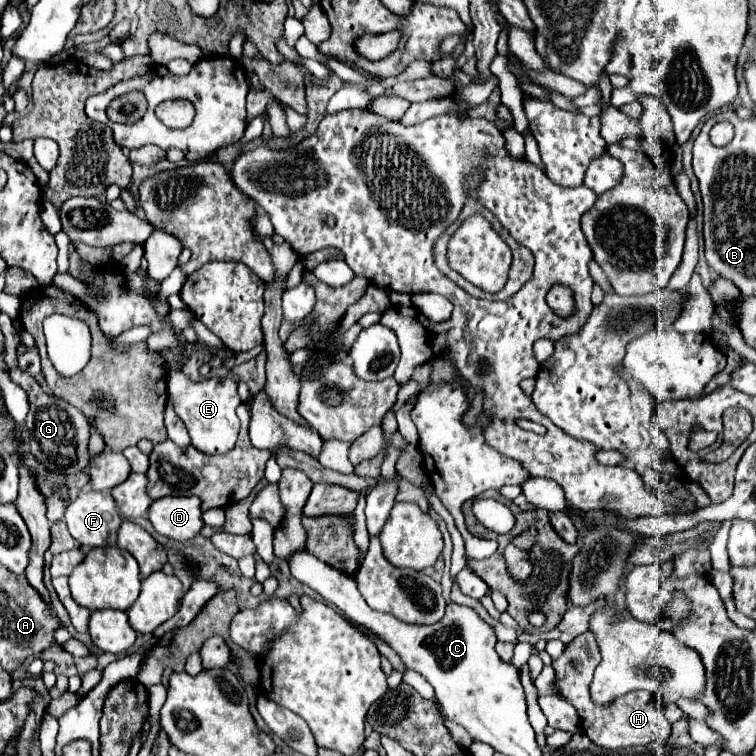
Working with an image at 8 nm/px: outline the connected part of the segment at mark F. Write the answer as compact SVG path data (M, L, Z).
M82 491L66 509L66 525L72 537L86 549L116 545L122 517L110 493Z

